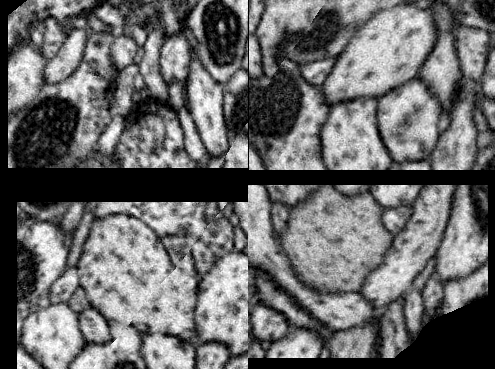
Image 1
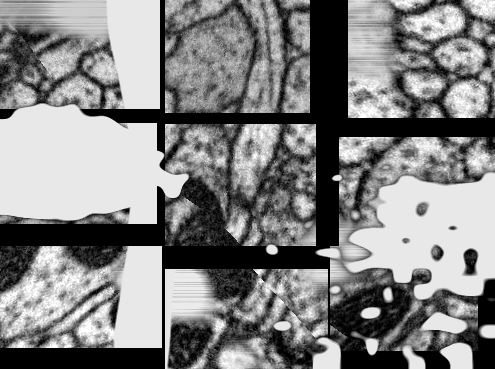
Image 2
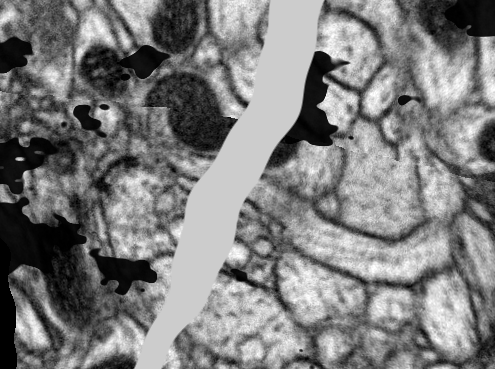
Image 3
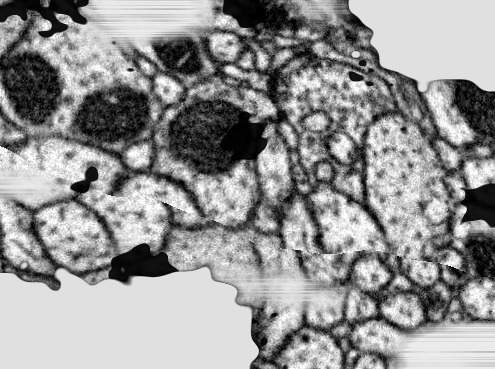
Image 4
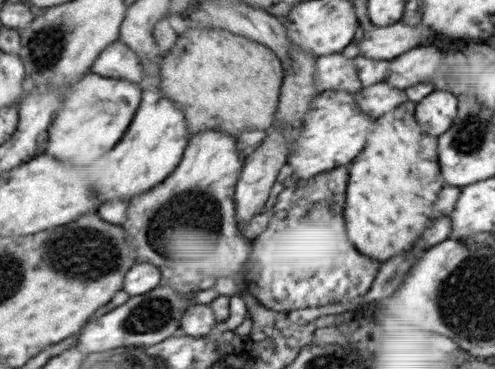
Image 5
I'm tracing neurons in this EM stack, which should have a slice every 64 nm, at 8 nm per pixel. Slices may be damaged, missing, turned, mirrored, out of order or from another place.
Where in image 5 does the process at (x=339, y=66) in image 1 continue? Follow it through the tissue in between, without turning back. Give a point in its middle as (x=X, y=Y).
(x=41, y=195)

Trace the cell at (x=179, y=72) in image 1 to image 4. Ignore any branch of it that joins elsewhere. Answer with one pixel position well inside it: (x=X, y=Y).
(x=228, y=47)

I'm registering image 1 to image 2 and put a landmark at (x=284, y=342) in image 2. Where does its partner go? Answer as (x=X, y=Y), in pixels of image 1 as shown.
(x=165, y=108)

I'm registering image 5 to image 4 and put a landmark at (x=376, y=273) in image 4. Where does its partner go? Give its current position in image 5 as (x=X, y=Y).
(x=391, y=99)

